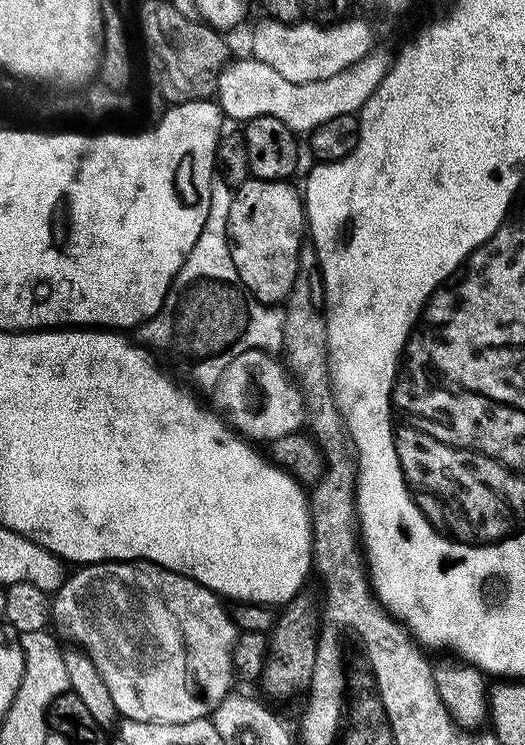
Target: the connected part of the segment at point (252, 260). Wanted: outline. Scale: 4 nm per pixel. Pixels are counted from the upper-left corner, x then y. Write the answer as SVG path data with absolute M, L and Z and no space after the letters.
M249 180L232 193L228 219L230 258L238 270L238 278L264 304L280 306L287 301L300 269L300 250L306 244L304 198L299 187L288 180Z

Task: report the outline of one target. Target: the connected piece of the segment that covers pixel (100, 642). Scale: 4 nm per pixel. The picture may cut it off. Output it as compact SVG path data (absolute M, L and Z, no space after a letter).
M118 560L102 564L85 564L75 569L72 577L61 583L60 589L51 597L51 623L57 624L71 643L81 648L102 674L102 682L106 682L106 690L110 690L110 698L114 698L117 713L124 720L141 720L142 722L166 722L167 724L191 725L191 720L200 720L209 715L212 709L229 695L228 688L234 681L232 651L238 637L238 631L230 615L229 609L217 593L201 586L197 580L191 580L177 572L166 570L157 564L149 564L147 560Z

